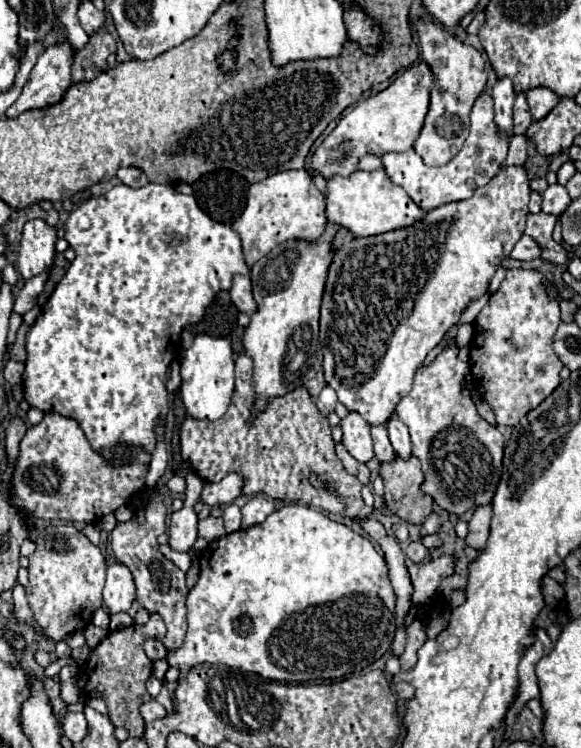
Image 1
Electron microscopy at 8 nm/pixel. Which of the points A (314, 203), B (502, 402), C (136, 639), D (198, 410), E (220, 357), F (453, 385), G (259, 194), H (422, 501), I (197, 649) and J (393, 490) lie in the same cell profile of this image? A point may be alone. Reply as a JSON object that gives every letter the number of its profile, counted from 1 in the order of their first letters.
{"A":1,"B":2,"C":3,"D":4,"E":4,"F":5,"G":1,"H":6,"I":7,"J":6}

